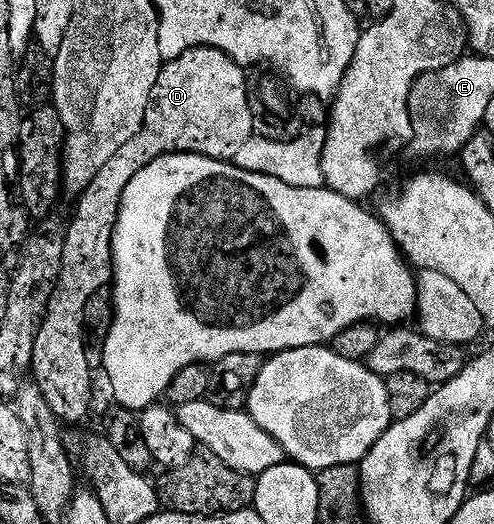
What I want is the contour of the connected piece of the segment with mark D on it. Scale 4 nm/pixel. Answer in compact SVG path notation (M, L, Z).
M192 47L178 59L170 59L164 64L159 73L159 81L155 81L155 89L151 93L151 101L147 109L147 117L143 121L143 129L99 169L95 181L80 196L77 212L74 213L74 223L68 224L63 245L63 261L61 262L61 276L57 282L45 319L37 334L33 346L32 378L38 389L47 397L47 405L56 413L62 424L81 423L89 415L89 406L93 403L93 375L94 368L87 365L85 352L85 322L83 313L87 301L91 301L91 293L95 289L110 286L113 278L113 229L117 226L121 198L131 185L135 173L160 155L203 155L212 159L236 160L239 149L247 145L249 139L254 138L253 104L251 102L251 83L245 80L246 68L237 63L227 53L214 47Z

